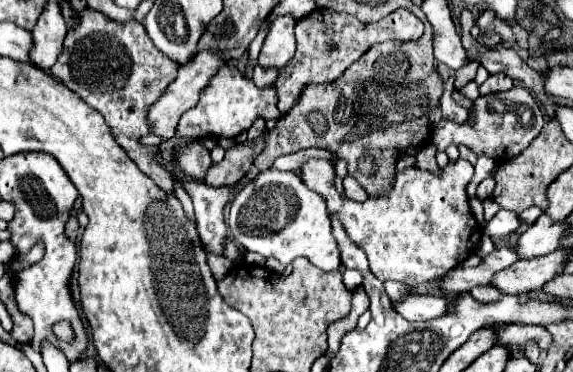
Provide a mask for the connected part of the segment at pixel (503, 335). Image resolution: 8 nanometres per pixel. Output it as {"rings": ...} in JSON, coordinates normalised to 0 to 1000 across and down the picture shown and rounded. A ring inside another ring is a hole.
{"rings":[[[914,871],[866,876],[866,903],[873,919],[897,919],[914,930],[935,919],[946,941],[956,941],[963,925],[963,903],[949,876],[914,876]]]}

